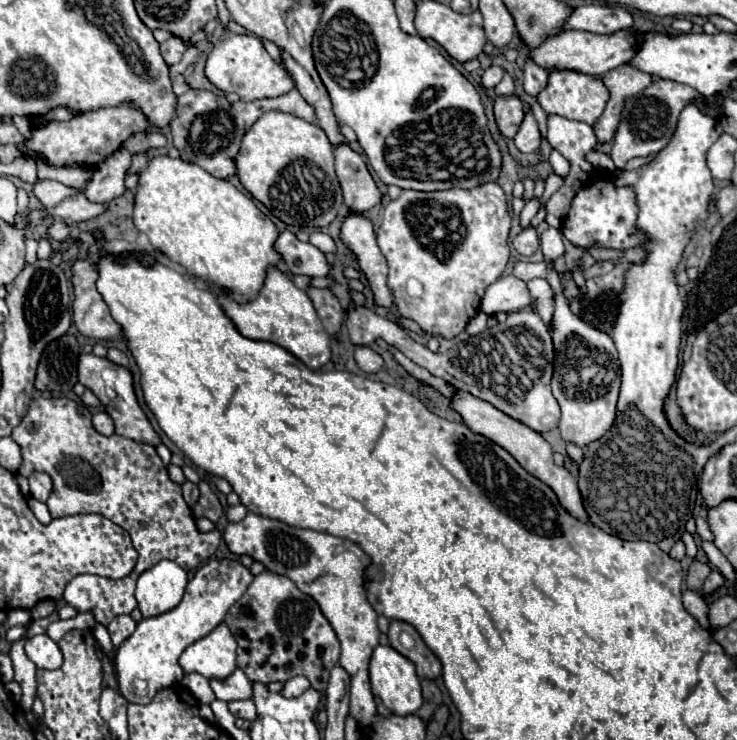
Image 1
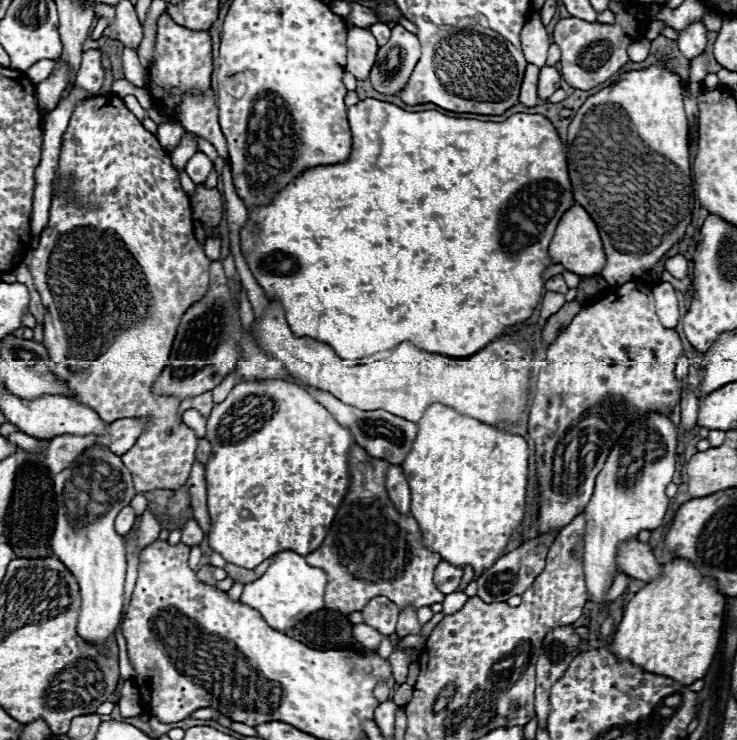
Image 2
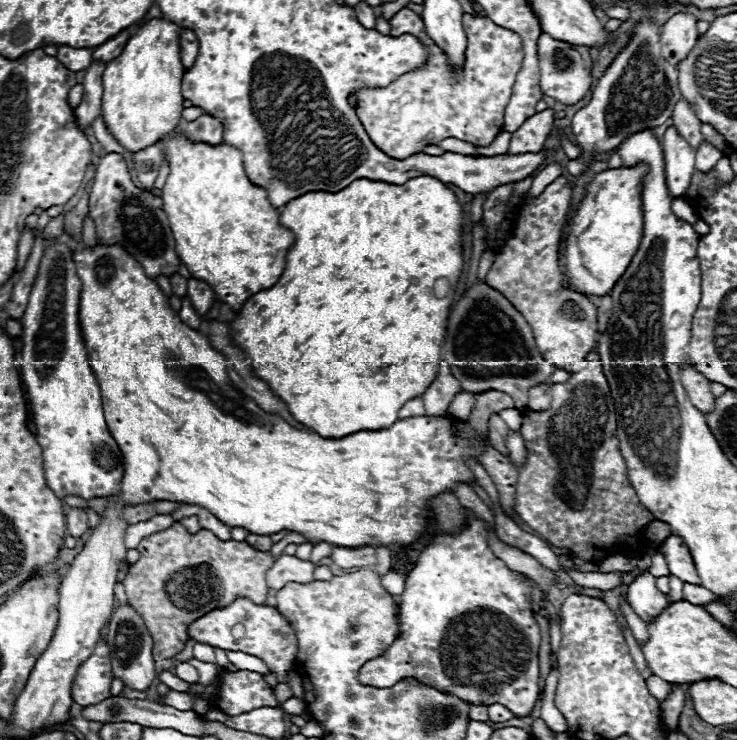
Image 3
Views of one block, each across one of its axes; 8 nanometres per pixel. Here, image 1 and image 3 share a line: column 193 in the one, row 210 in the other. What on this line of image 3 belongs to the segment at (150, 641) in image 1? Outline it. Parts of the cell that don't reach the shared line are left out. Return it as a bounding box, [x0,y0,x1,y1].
[566,166,648,296]

